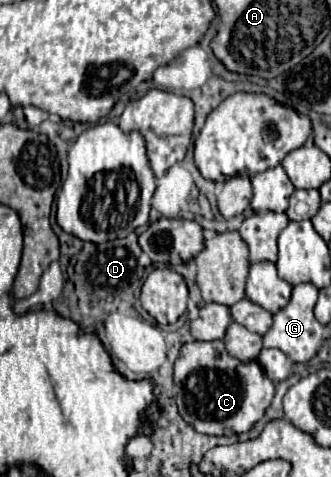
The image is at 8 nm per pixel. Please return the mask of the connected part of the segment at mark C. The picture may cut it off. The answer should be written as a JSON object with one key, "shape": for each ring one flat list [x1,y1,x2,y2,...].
{"shape":[[189,341,175,361,177,407,181,417,199,433,225,435,225,429,247,433,265,415,275,397,275,383,257,361,239,361,225,351,223,341]]}

